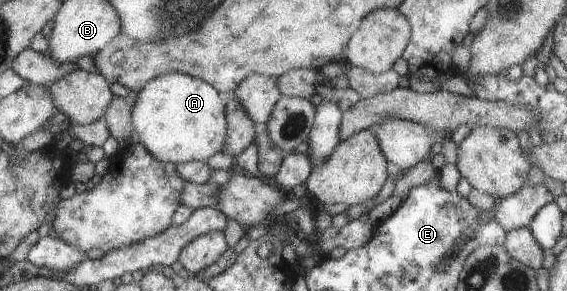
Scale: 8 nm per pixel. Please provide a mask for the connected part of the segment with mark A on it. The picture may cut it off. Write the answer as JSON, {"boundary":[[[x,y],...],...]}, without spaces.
{"boundary":[[[171,72],[145,82],[135,93],[135,99],[130,115],[133,140],[144,144],[155,159],[174,165],[193,160],[205,162],[211,155],[224,151],[227,135],[225,98],[212,84]]]}

